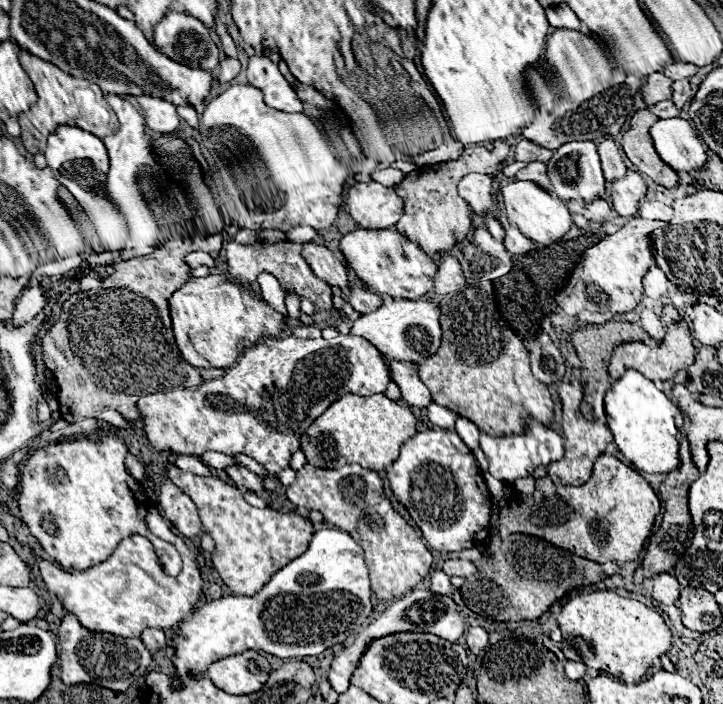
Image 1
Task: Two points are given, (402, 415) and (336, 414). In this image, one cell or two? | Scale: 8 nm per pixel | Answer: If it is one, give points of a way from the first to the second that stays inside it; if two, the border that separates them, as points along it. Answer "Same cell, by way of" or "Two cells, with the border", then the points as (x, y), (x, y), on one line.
Same cell, by way of (357, 413)

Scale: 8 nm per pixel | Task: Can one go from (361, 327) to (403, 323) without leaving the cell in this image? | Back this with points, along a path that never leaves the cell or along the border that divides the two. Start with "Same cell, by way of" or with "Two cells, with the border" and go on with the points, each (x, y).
Same cell, by way of (382, 322)

